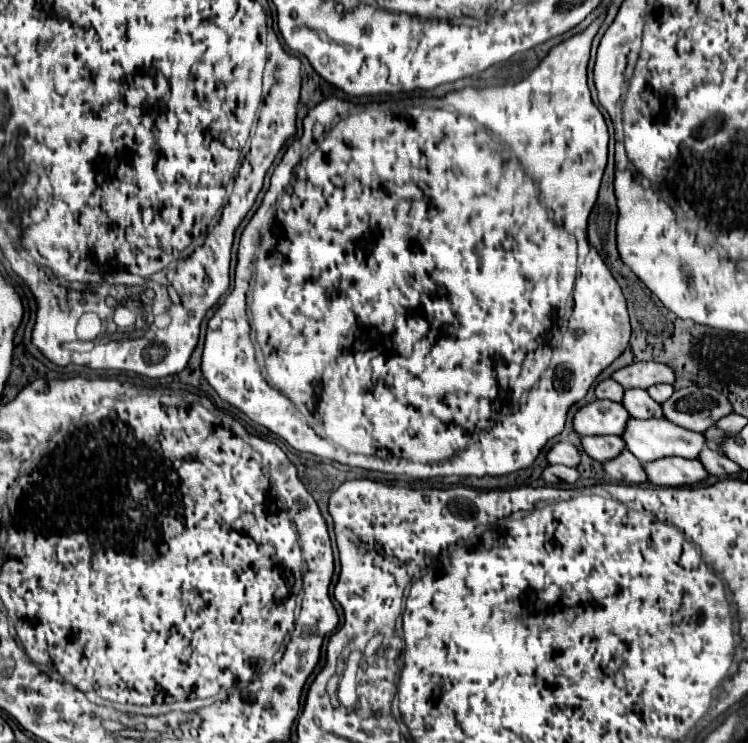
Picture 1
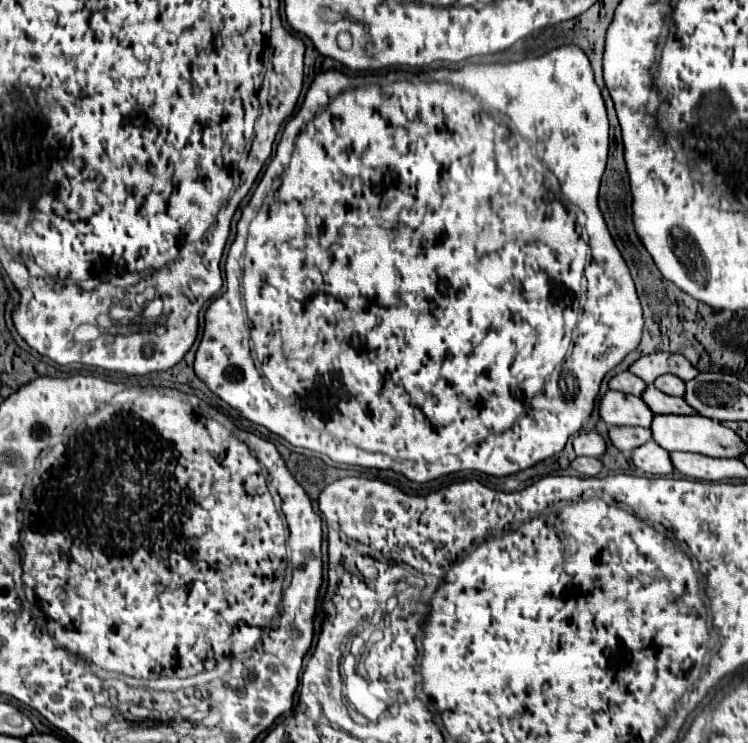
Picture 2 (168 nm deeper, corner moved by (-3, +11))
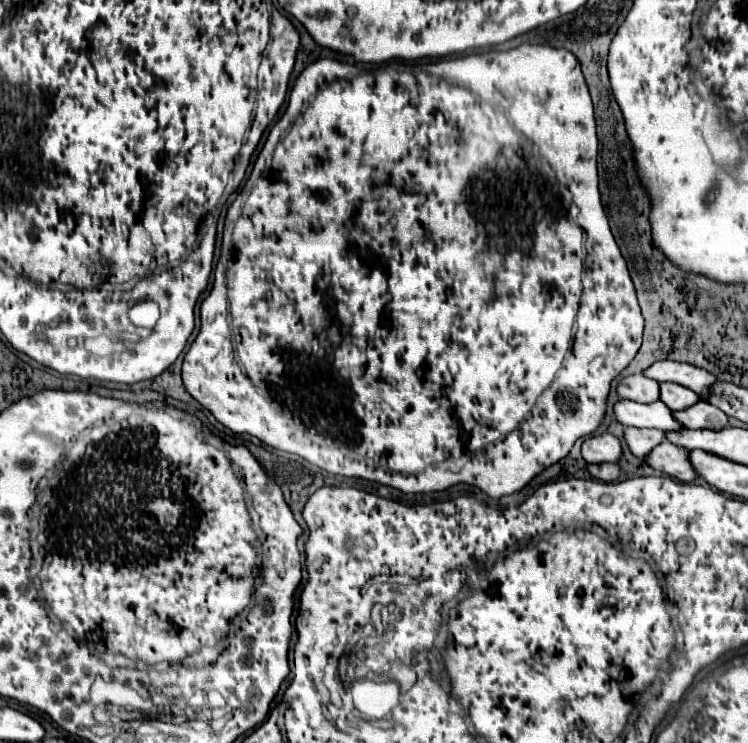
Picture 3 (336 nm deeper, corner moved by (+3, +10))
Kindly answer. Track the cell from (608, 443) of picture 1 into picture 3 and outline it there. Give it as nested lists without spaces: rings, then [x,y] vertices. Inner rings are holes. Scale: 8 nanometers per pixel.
[[[625,428],[623,436],[625,436],[625,442],[627,442],[631,454],[637,456],[639,460],[643,460],[647,456],[647,452],[651,452],[653,446],[657,446],[659,442],[665,440],[661,430],[643,430],[643,428]]]

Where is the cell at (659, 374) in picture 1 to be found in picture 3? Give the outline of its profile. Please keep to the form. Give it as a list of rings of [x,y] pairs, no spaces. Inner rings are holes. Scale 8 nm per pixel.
[[[661,360],[651,364],[643,370],[643,374],[657,382],[675,382],[681,384],[693,392],[707,394],[709,386],[715,382],[715,376],[709,374],[703,368],[695,368],[687,362],[673,362],[673,360]]]

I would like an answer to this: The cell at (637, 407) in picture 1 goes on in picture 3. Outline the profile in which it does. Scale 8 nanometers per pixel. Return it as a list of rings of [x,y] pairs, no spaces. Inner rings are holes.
[[[697,402],[695,406],[689,406],[687,410],[679,410],[673,414],[675,414],[675,420],[679,424],[683,424],[685,428],[721,430],[727,426],[727,416],[719,408],[715,408],[707,402]]]

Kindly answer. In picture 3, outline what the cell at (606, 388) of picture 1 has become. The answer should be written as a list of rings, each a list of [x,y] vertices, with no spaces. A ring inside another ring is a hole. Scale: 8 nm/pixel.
[[[643,374],[625,376],[617,384],[617,394],[619,394],[619,398],[649,404],[649,402],[659,400],[659,382],[655,382],[651,378],[645,378]]]

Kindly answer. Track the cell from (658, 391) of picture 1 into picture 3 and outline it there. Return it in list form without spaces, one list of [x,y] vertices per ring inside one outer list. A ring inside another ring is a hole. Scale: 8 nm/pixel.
[[[661,382],[659,386],[659,400],[669,406],[671,410],[683,410],[699,402],[699,396],[691,392],[689,388],[683,388],[681,384],[671,384],[671,382]]]

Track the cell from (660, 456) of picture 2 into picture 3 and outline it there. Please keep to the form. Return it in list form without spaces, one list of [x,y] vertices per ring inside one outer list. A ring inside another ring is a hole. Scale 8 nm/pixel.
[[[667,440],[663,444],[655,446],[649,452],[645,462],[651,468],[655,468],[655,470],[659,470],[659,472],[663,472],[663,474],[667,474],[667,476],[671,476],[675,480],[681,480],[681,482],[691,482],[691,480],[697,478],[695,470],[689,464],[687,450],[675,446],[671,442],[667,442]]]

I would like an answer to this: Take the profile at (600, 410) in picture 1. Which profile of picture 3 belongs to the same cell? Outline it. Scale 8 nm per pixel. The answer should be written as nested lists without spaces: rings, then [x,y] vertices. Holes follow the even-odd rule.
[[[619,400],[613,406],[615,420],[623,426],[635,426],[635,428],[659,428],[659,430],[679,430],[681,424],[677,424],[671,416],[671,410],[663,402],[651,402],[651,404],[639,404],[631,400]]]

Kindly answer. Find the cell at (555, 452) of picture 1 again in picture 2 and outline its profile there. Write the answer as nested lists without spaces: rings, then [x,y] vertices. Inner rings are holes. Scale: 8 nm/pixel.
[[[595,431],[577,435],[573,441],[573,447],[577,455],[585,455],[585,457],[601,457],[607,451],[605,439]]]

